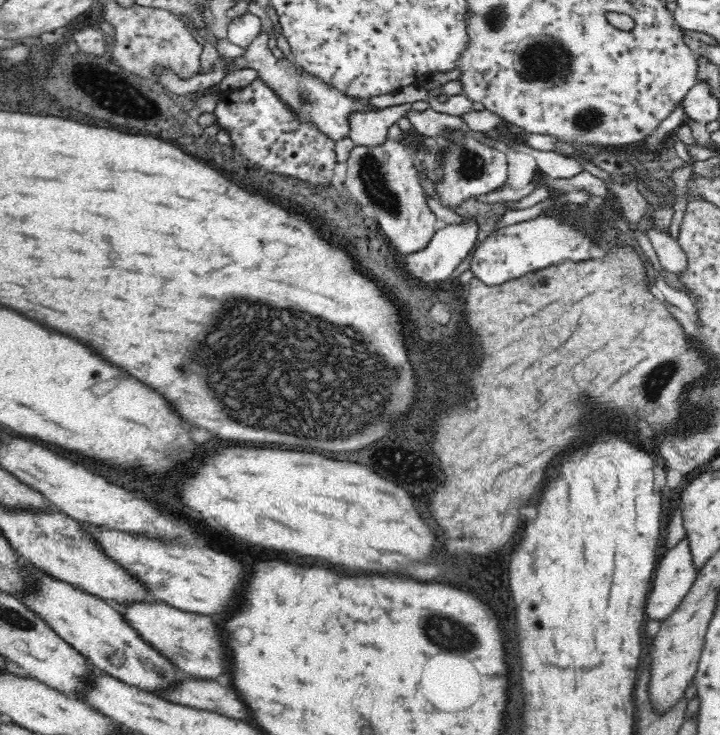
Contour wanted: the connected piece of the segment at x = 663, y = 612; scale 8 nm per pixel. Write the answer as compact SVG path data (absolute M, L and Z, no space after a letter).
M684 538L672 549L668 549L656 568L652 590L649 591L644 608L649 618L663 621L670 616L688 594L696 574L698 570L692 565L688 539Z

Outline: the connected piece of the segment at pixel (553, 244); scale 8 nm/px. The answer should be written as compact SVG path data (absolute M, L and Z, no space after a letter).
M542 215L518 222L494 231L474 250L469 270L483 284L495 286L518 278L528 272L536 272L562 260L588 260L588 248L594 244L590 236L584 236L574 226L568 225L559 215Z

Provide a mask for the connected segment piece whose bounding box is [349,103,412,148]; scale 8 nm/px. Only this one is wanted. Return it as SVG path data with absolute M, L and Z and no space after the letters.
M410 103L355 112L349 116L349 137L355 145L378 148L388 140L388 131L412 106Z

